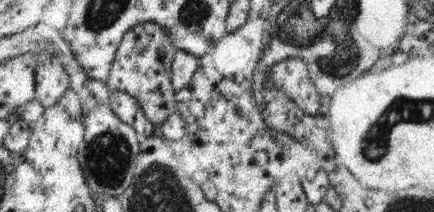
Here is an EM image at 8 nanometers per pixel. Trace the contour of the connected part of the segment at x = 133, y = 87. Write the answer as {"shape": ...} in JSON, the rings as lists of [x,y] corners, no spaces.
{"shape":[[[152,22],[134,26],[122,38],[116,59],[114,60],[110,77],[105,84],[109,93],[115,90],[126,90],[133,98],[138,98],[139,106],[146,112],[148,120],[153,124],[173,128],[176,120],[175,90],[171,84],[171,69],[176,52],[173,41],[163,28]]]}

